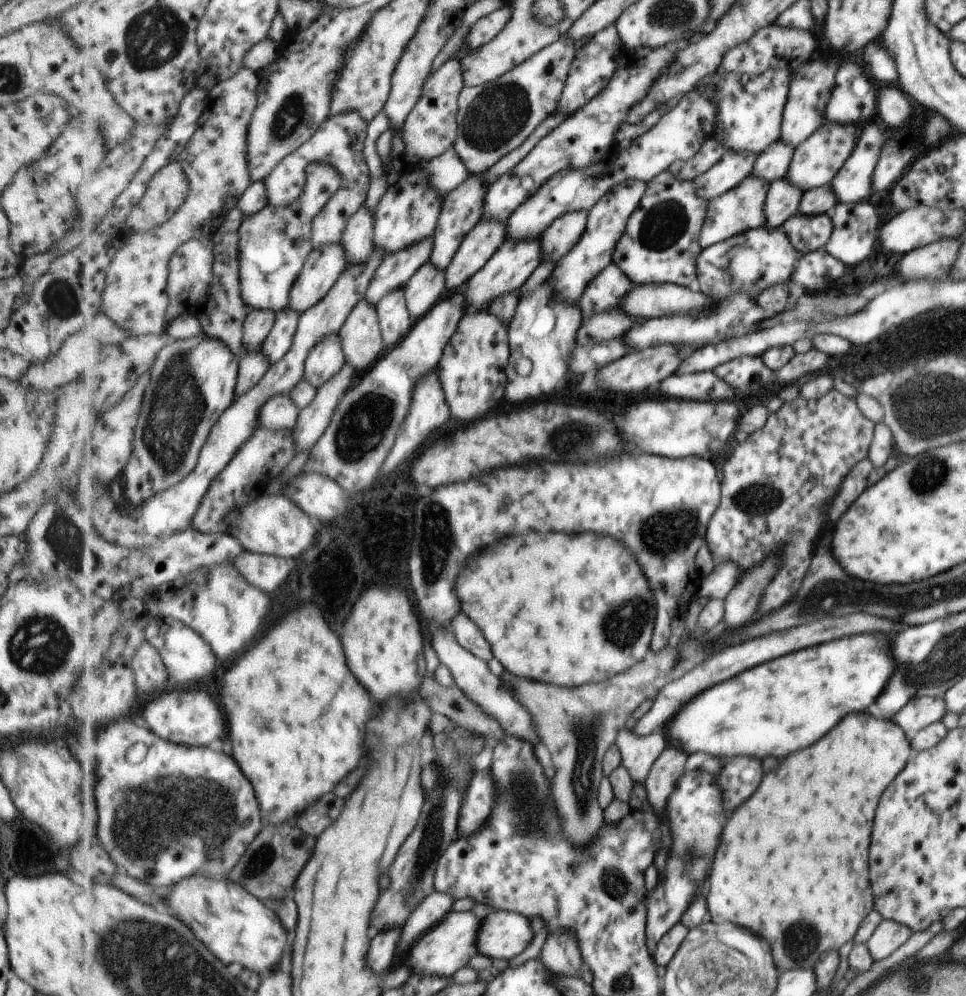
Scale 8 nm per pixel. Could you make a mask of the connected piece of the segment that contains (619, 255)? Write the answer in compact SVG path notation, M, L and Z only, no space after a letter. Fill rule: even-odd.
M670 169L659 174L647 183L646 193L639 208L630 216L625 236L619 241L619 250L615 250L615 264L637 285L676 284L684 287L697 287L697 260L701 254L700 234L708 215L708 202L698 195L694 181L679 178Z

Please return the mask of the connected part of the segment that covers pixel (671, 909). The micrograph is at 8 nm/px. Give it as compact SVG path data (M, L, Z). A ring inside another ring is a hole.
M696 770L686 772L668 798L667 818L672 824L674 843L668 854L667 865L657 884L649 892L646 905L648 923L646 937L648 950L655 958L658 944L670 930L682 920L682 916L694 904L694 900L709 883L709 854L715 852L723 832L723 800L721 790L715 784L715 776L699 774Z

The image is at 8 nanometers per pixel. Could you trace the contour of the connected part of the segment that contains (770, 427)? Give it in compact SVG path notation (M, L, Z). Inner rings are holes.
M831 388L825 394L814 398L813 400L805 400L799 396L790 401L785 401L781 407L772 413L768 413L765 424L755 432L747 435L744 441L738 442L732 453L725 461L723 465L723 502L719 505L717 512L711 517L710 524L708 526L706 544L710 548L712 554L716 554L721 559L732 560L740 567L740 572L743 574L748 571L749 568L754 568L755 565L761 565L765 561L765 554L769 552L775 552L775 550L781 550L781 568L771 578L771 582L764 588L763 594L760 596L757 615L770 613L775 609L782 608L783 605L789 602L790 598L797 593L797 590L801 588L803 578L806 577L807 570L809 570L809 560L811 560L811 542L815 540L817 536L817 530L819 530L819 524L823 520L823 508L827 506L829 498L837 492L843 476L853 469L859 461L863 460L869 452L870 442L874 438L875 423L867 420L859 409L857 408L855 399L841 394L835 388Z

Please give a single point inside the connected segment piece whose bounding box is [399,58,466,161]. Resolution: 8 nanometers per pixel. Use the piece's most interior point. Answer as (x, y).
(432, 127)

